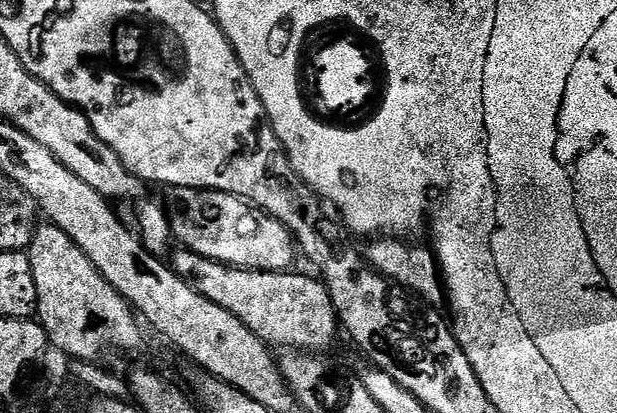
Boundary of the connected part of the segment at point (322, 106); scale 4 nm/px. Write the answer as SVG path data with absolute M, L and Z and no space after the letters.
M357 30L345 31L334 32L327 40L320 41L314 49L311 47L305 53L300 65L300 76L305 84L304 92L308 97L309 107L319 117L330 122L362 122L375 115L379 104L383 103L384 100L382 58L378 55L378 49L375 48L374 41L369 40Z

